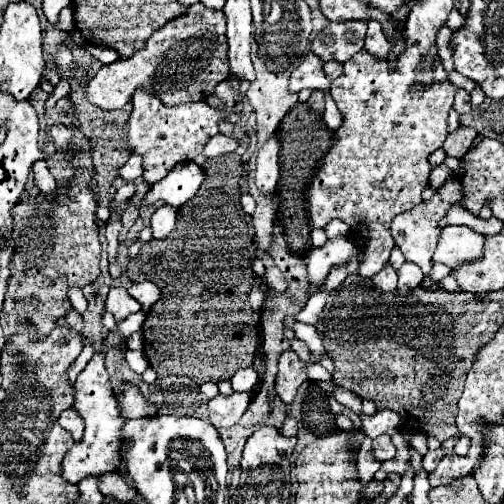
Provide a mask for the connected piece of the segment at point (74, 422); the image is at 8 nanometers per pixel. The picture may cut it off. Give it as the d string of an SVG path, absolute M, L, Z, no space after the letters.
M69 408L69 410L63 410L59 420L57 420L65 430L69 430L73 434L73 438L81 438L81 428L83 428L83 422L81 422L81 416L77 414L77 410Z

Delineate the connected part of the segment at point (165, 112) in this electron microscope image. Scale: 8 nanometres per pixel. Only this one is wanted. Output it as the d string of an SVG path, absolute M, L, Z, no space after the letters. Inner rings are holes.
M229 80L219 82L213 90L213 96L221 100L221 106L213 108L205 100L179 104L179 106L163 106L155 96L137 92L133 96L133 112L125 122L127 138L125 150L129 154L139 154L143 158L143 180L153 186L163 180L179 162L191 162L203 154L205 144L219 134L219 122L227 120L235 112L235 94Z

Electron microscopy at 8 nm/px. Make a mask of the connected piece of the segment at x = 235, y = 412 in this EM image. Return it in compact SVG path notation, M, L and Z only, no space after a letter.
M233 392L229 396L215 396L209 400L209 422L215 428L231 428L239 422L243 412L249 406L251 396L247 392Z

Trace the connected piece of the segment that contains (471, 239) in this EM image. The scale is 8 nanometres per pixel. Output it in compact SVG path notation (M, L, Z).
M445 226L433 254L433 264L441 262L455 266L457 262L469 262L483 256L483 234L467 226Z

